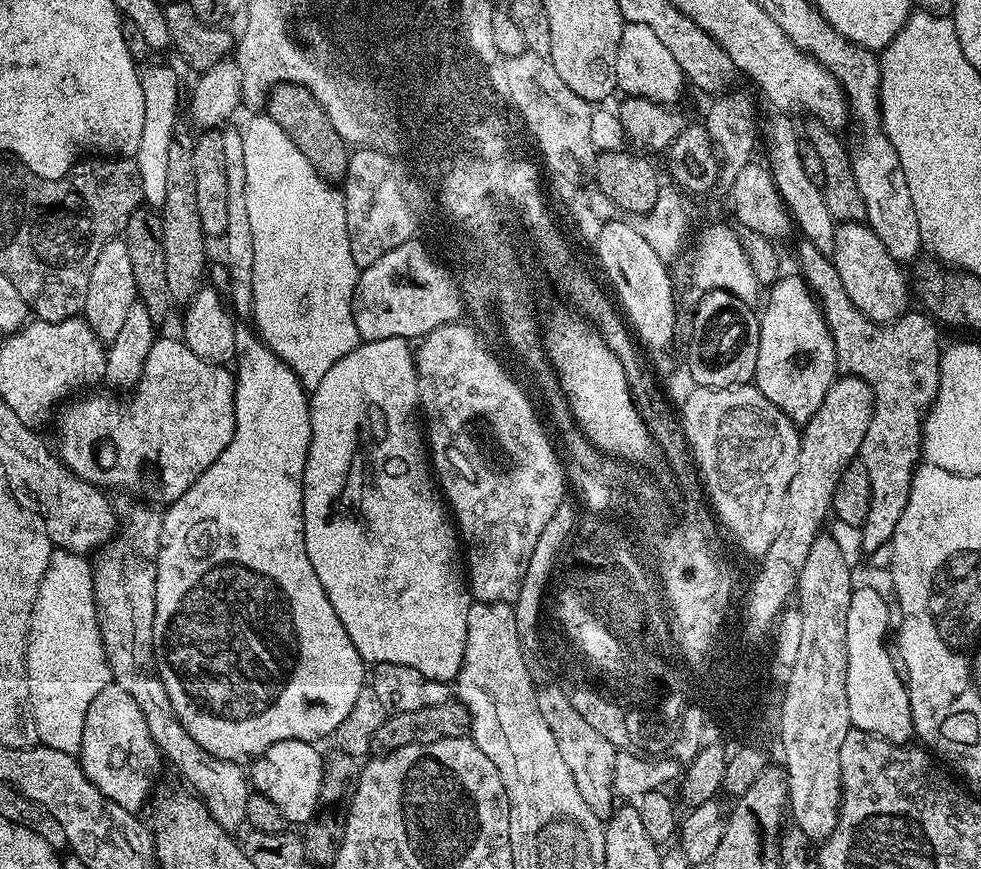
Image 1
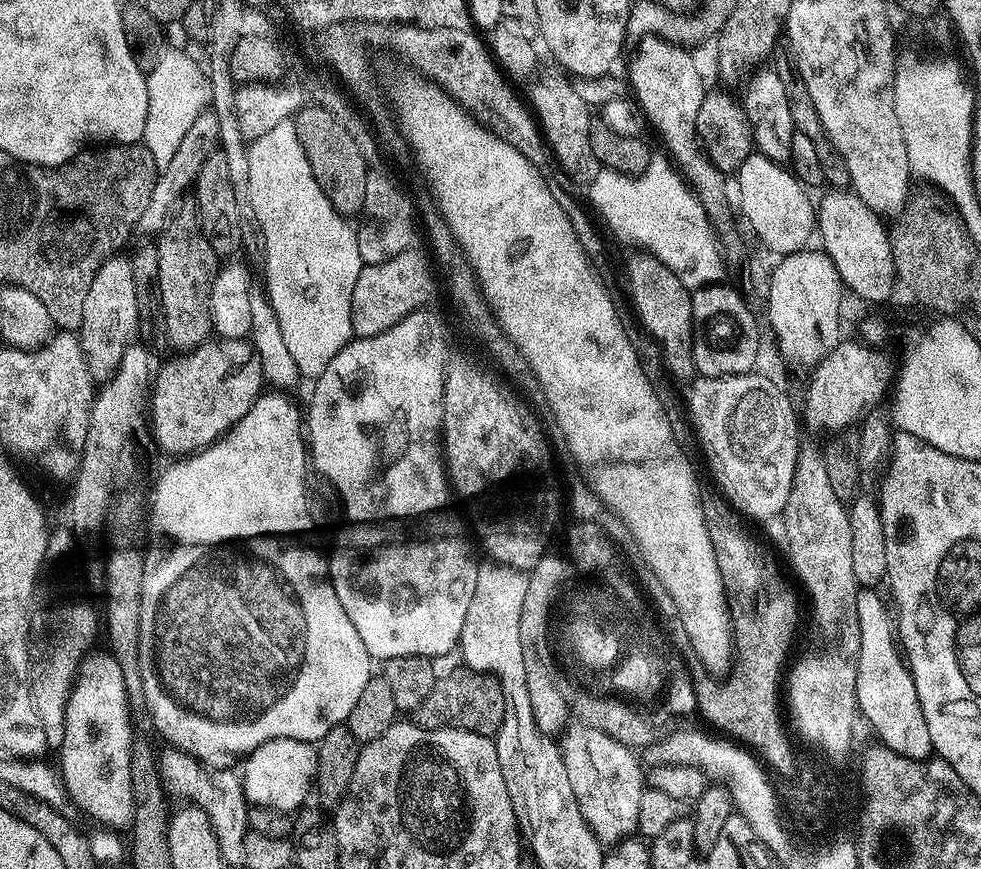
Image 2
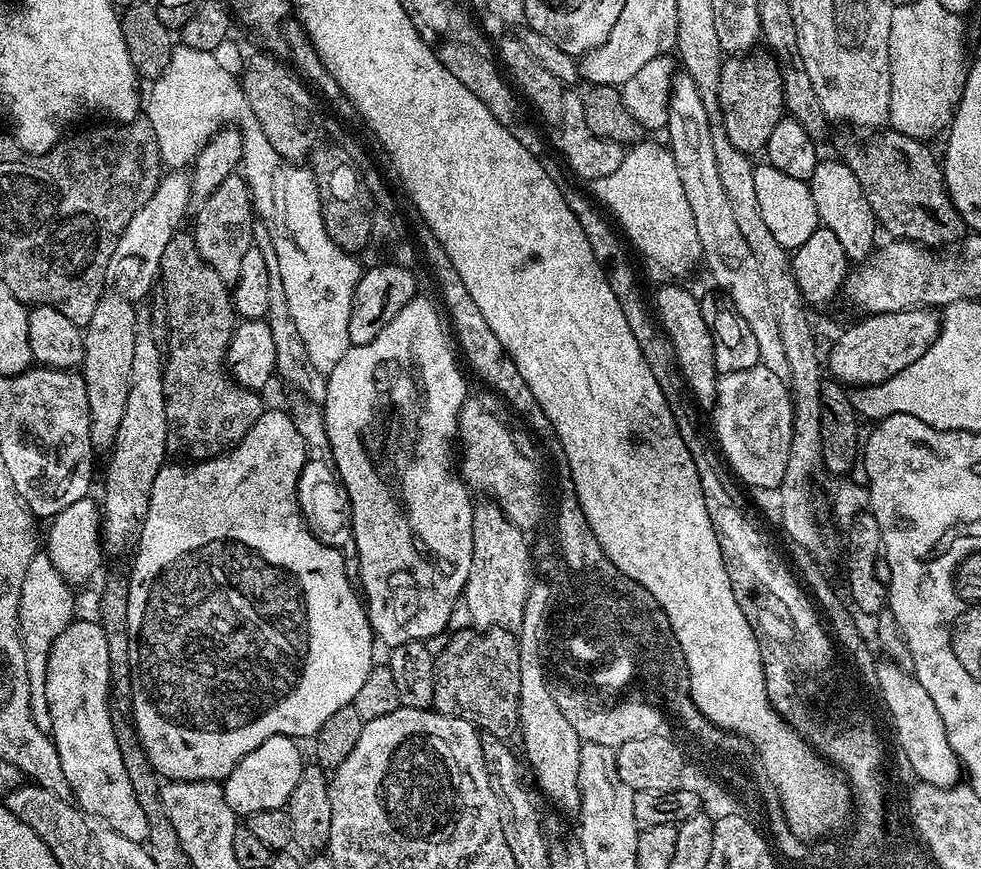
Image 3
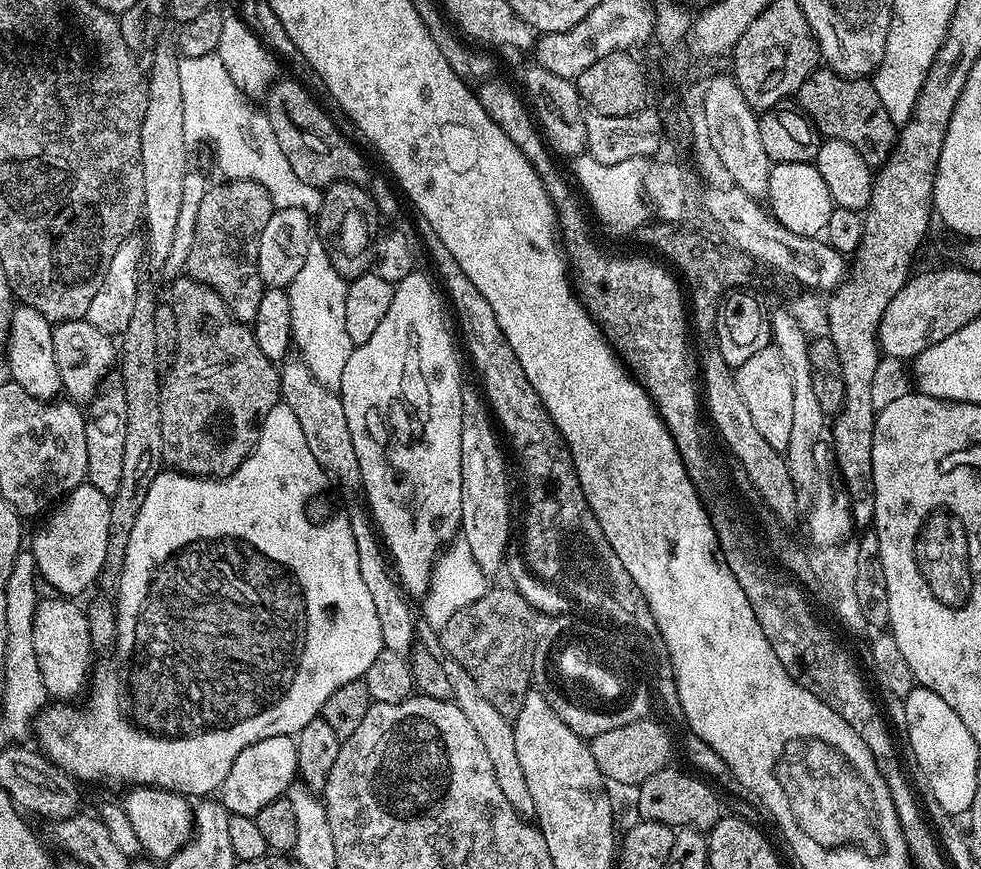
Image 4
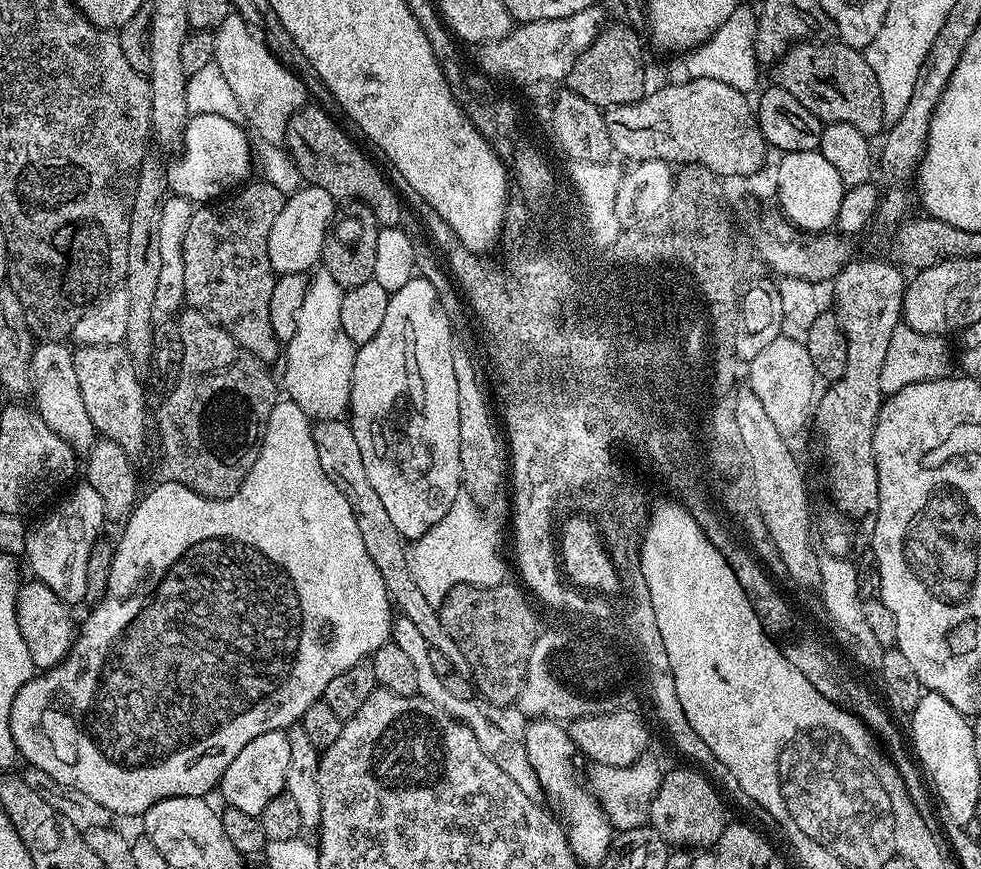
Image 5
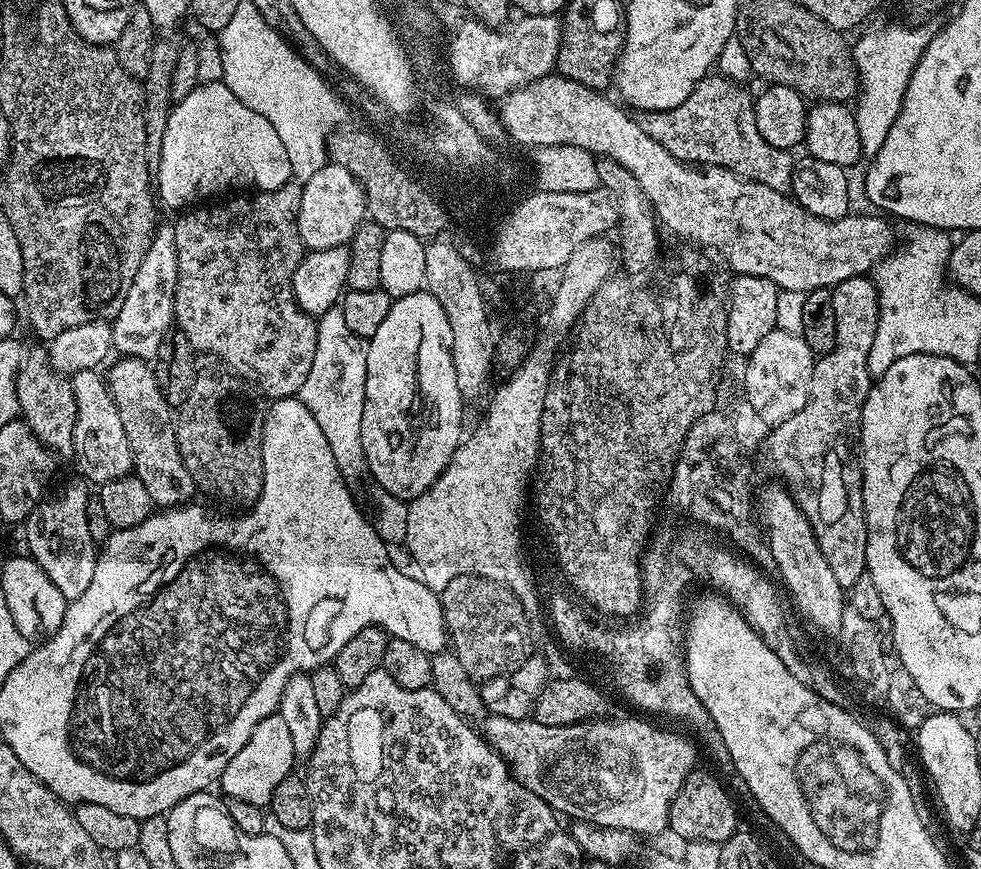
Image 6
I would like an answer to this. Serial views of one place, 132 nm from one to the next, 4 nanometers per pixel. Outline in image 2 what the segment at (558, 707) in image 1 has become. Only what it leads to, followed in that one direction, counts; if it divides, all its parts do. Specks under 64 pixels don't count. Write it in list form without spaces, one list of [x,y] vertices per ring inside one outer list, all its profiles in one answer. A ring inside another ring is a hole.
[[[569,727],[558,744],[566,766],[566,778],[570,778],[570,790],[574,790],[582,818],[601,845],[616,846],[636,832],[638,798],[644,793],[645,773],[642,768],[640,772],[637,753],[633,749],[600,730],[575,727]]]

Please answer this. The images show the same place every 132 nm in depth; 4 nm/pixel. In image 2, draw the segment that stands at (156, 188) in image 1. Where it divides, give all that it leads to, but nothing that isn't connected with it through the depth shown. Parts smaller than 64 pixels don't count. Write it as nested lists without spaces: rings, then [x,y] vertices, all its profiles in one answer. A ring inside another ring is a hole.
[[[171,50],[161,55],[158,66],[154,66],[154,70],[147,73],[147,78],[148,113],[142,142],[150,150],[150,154],[154,154],[157,169],[162,169],[174,158],[174,150],[178,150],[183,135],[190,130],[194,120],[211,103],[210,82],[205,69],[196,65],[194,57]]]

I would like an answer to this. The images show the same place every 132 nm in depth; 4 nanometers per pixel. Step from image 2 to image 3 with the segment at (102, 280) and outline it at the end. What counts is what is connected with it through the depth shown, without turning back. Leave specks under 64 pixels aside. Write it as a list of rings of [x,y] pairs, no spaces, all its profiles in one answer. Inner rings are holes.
[[[106,294],[94,310],[94,318],[83,329],[84,362],[82,375],[86,386],[86,398],[90,402],[90,442],[97,453],[111,453],[118,438],[118,426],[122,426],[122,414],[126,414],[126,394],[130,394],[130,365],[134,359],[137,305],[123,294]]]

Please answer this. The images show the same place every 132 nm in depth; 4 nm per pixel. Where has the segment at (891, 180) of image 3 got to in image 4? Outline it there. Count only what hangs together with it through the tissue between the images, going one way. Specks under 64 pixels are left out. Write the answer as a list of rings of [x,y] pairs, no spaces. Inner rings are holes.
[[[824,66],[809,76],[798,93],[799,111],[803,112],[821,137],[830,140],[850,142],[858,154],[862,154],[862,162],[876,170],[888,161],[892,148],[896,145],[898,125],[886,114],[886,106],[882,106],[882,98],[878,98],[878,90],[864,78],[839,76],[831,68]]]

